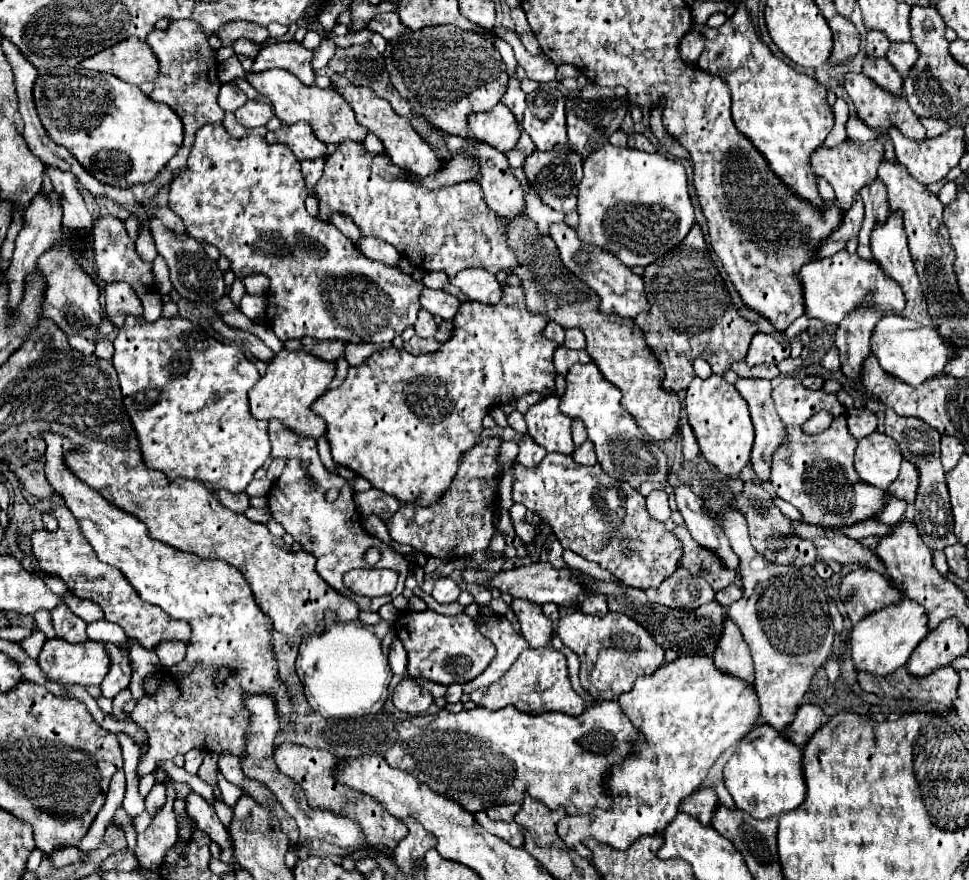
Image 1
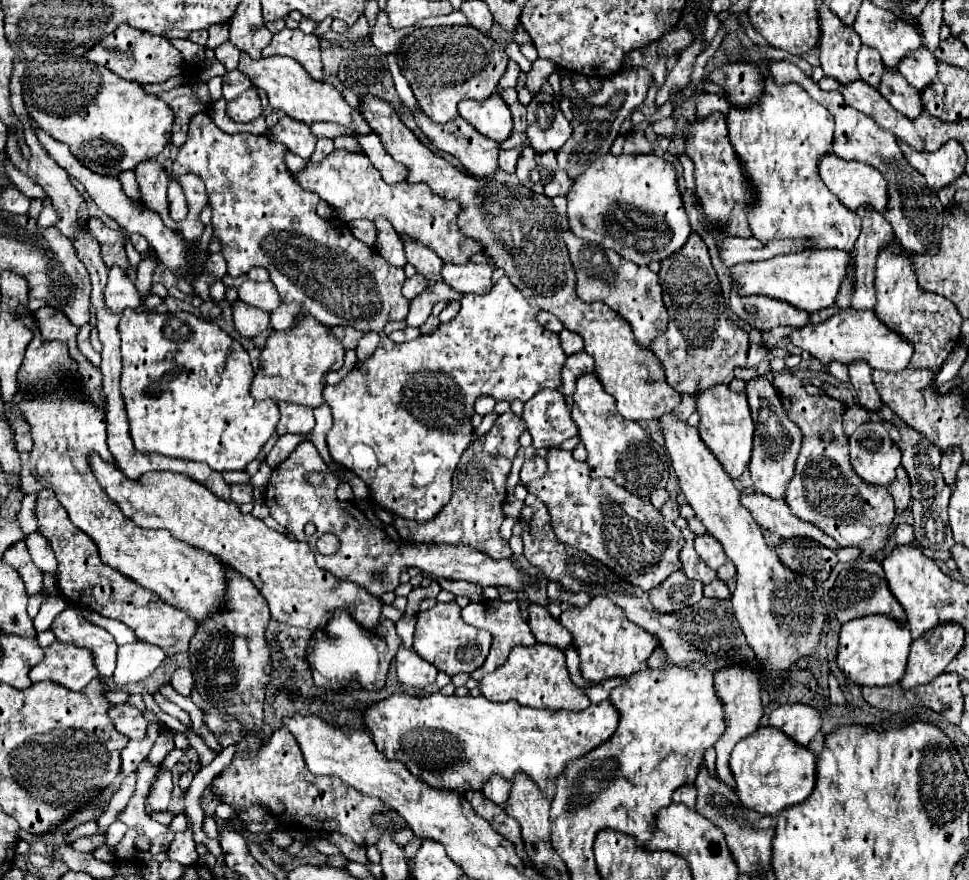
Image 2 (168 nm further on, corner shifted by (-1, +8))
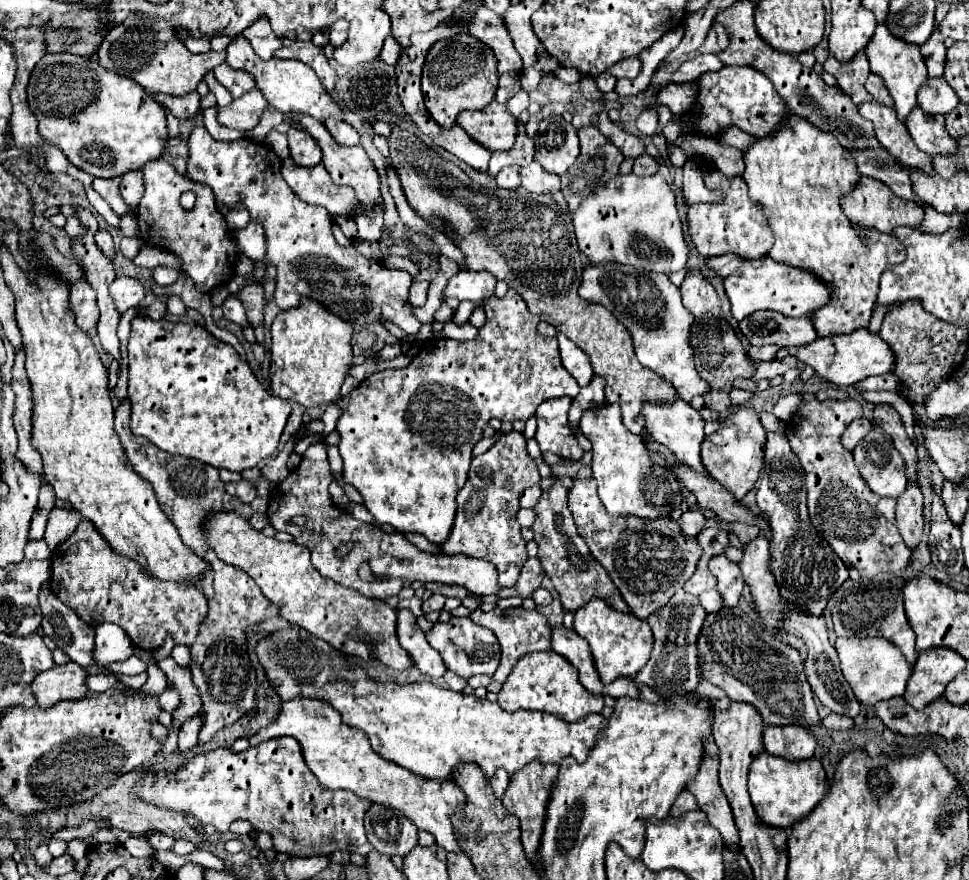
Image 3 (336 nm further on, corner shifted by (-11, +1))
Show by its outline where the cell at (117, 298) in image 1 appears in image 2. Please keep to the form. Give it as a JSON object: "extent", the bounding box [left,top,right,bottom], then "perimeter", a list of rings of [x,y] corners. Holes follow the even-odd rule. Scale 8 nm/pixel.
{"extent":[104,268,142,314],"perimeter":[[[110,268],[104,298],[114,314],[120,314],[124,308],[138,308],[142,302],[136,286],[120,268]]]}

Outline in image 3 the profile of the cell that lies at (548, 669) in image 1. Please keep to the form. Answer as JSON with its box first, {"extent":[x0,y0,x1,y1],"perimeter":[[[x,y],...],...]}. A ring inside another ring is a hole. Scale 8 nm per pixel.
{"extent":[498,651,604,721],"perimeter":[[[540,651],[524,655],[514,665],[510,677],[502,685],[502,691],[498,693],[498,705],[508,713],[514,713],[518,709],[544,711],[564,721],[578,721],[590,713],[600,713],[604,707],[604,697],[592,695],[580,685],[576,669],[568,663],[568,659],[560,657],[554,651]]]}

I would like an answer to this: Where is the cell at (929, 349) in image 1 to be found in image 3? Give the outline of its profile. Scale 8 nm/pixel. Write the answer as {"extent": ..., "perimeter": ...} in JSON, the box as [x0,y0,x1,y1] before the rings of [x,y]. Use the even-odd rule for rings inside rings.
{"extent":[776,329,894,387],"perimeter":[[[856,329],[852,331],[852,335],[832,335],[828,339],[816,339],[810,345],[804,347],[788,347],[788,349],[780,349],[776,353],[776,357],[784,357],[784,355],[794,355],[798,361],[802,361],[804,365],[810,365],[814,369],[814,373],[822,379],[826,379],[828,383],[834,383],[838,387],[850,387],[870,375],[884,375],[888,371],[894,369],[894,355],[890,353],[892,349],[880,339],[880,335],[872,335],[868,329]]]}

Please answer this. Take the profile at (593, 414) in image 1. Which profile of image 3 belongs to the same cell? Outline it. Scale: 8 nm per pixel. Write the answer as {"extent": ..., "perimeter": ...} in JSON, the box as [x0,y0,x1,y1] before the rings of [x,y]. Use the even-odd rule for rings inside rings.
{"extent":[580,405,682,519],"perimeter":[[[602,405],[598,413],[586,411],[580,431],[592,443],[592,477],[598,483],[598,495],[610,515],[636,515],[644,519],[668,517],[682,503],[680,485],[652,465],[638,435],[632,435],[620,419],[620,405]]]}

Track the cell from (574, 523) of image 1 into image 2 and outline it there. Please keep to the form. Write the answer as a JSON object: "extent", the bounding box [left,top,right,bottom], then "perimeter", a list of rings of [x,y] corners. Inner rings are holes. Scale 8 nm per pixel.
{"extent":[526,446,684,592],"perimeter":[[[558,446],[548,448],[546,462],[548,462],[546,474],[540,480],[528,482],[526,488],[530,494],[538,496],[548,506],[548,512],[552,516],[554,534],[564,546],[572,546],[576,550],[586,552],[594,560],[598,560],[598,562],[606,564],[608,568],[612,568],[614,572],[618,572],[618,576],[630,580],[632,584],[638,584],[640,588],[646,588],[646,592],[650,588],[658,586],[660,582],[664,582],[672,572],[680,570],[678,552],[682,550],[684,536],[672,522],[666,522],[662,518],[660,510],[654,508],[648,498],[628,492],[626,488],[618,486],[610,478],[590,478],[588,464],[574,460],[572,452],[562,450]]]}

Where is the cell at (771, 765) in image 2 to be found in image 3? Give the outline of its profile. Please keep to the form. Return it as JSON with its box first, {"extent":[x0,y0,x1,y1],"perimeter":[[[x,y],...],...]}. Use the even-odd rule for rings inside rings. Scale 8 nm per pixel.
{"extent":[748,753,828,829],"perimeter":[[[760,753],[750,767],[748,789],[756,815],[760,817],[762,823],[778,829],[790,829],[796,821],[800,821],[820,803],[820,799],[826,795],[828,785],[826,785],[826,773],[818,759],[788,763],[788,759],[776,759],[772,755]]]}

